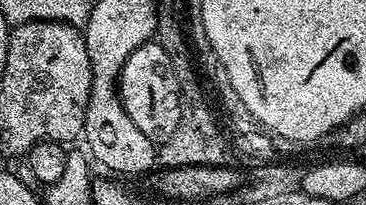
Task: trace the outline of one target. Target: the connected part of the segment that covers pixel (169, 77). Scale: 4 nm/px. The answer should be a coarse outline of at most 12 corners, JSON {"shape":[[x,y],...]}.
{"shape":[[156,40],[120,70],[124,110],[147,138],[176,124],[175,68]]}

